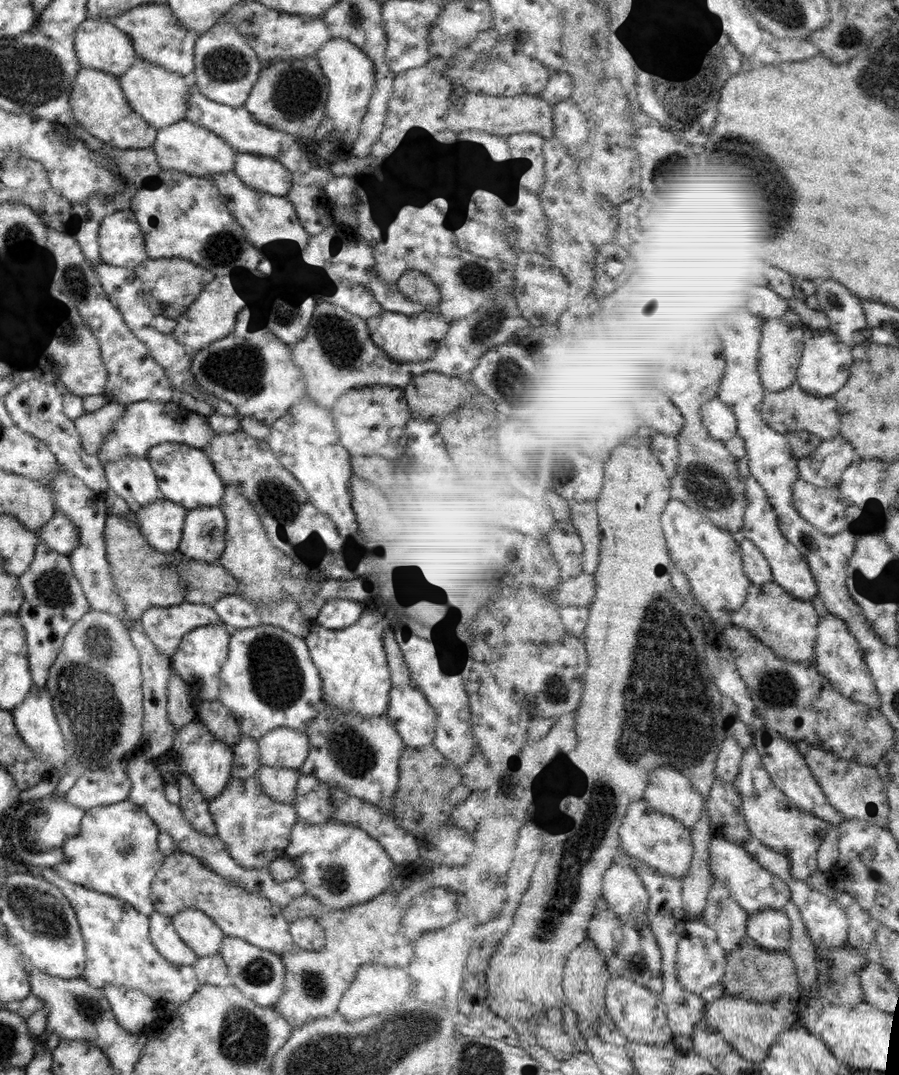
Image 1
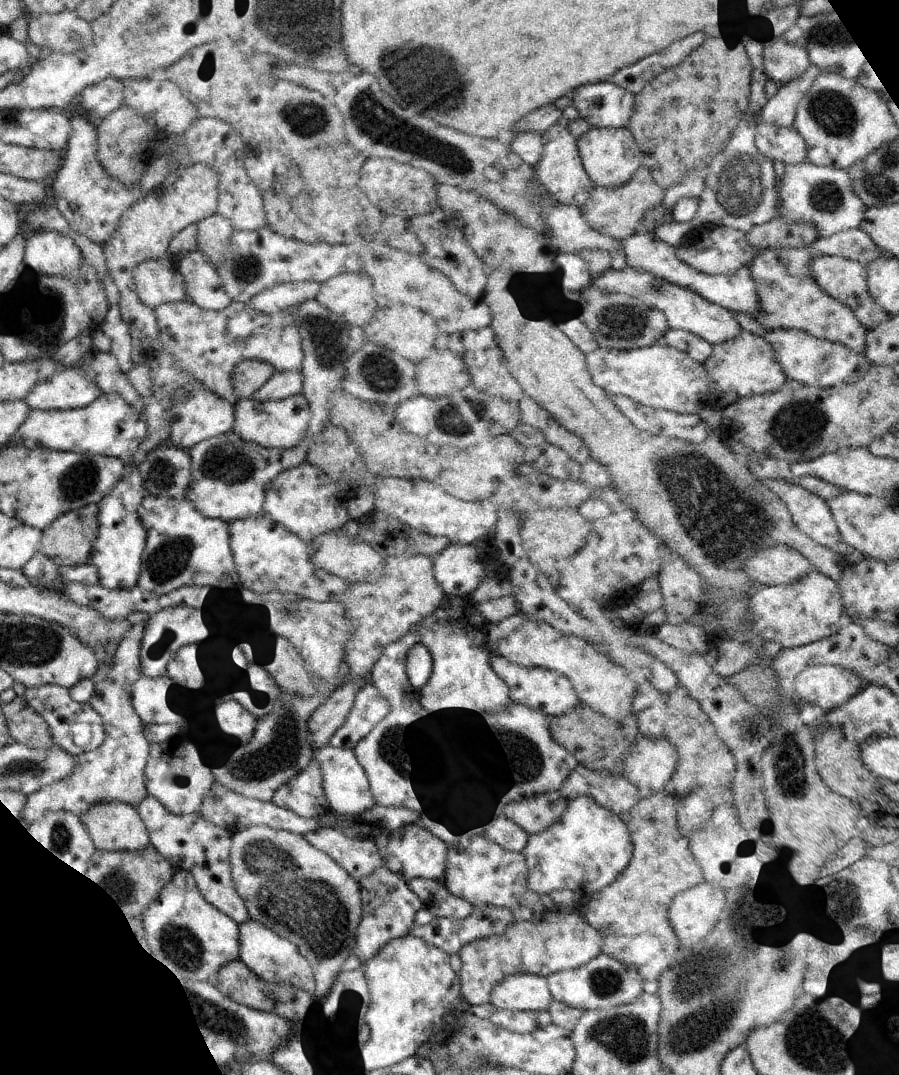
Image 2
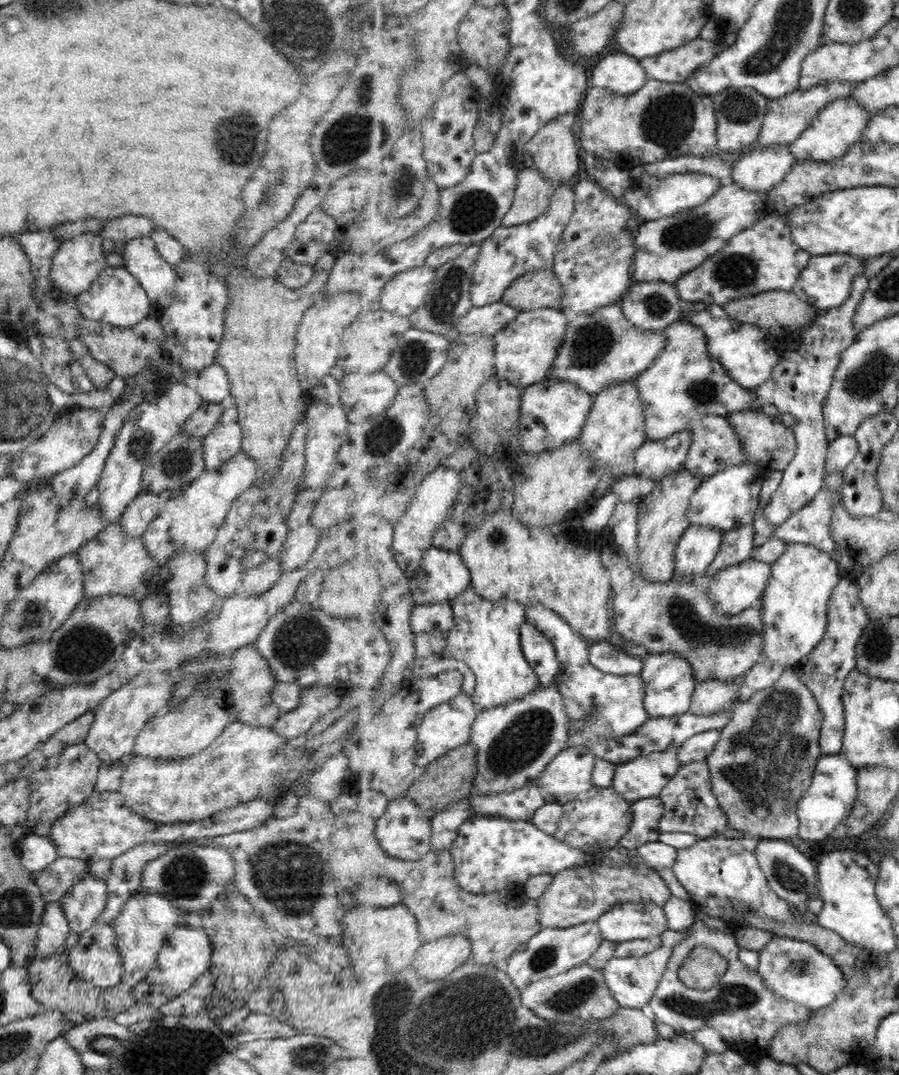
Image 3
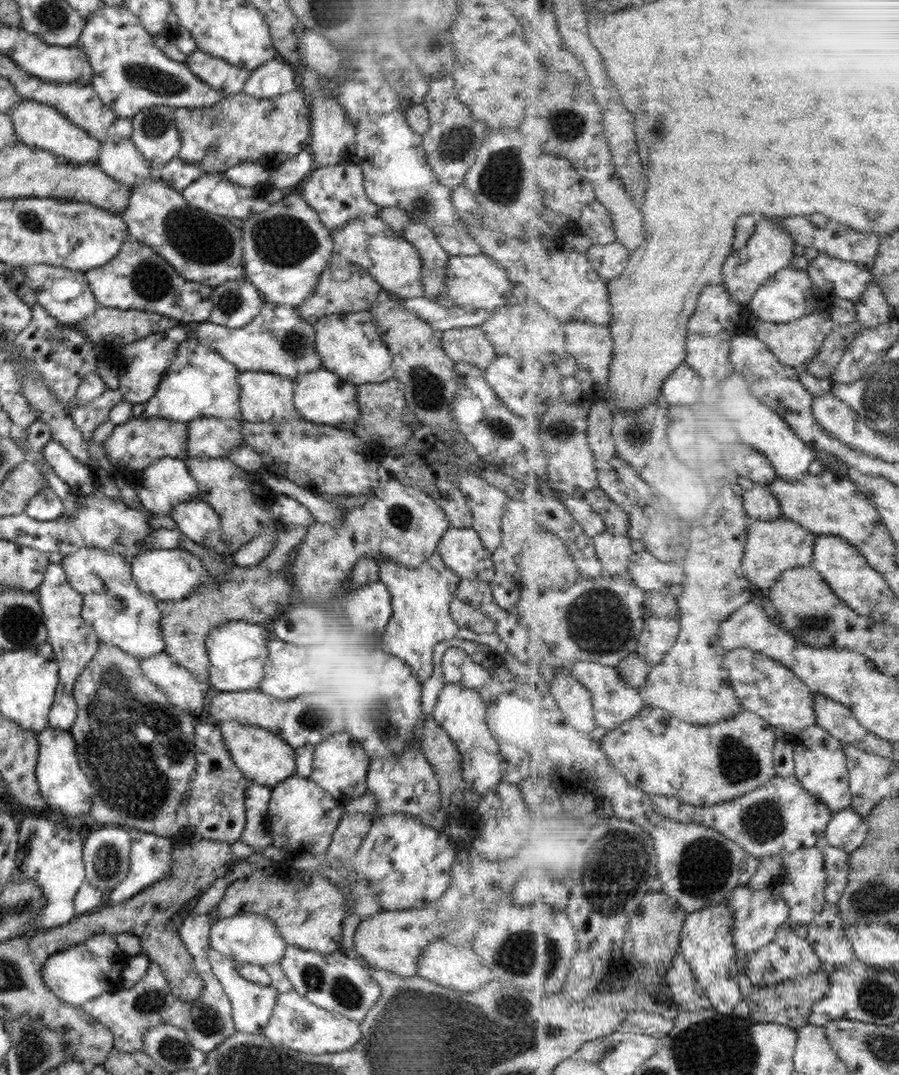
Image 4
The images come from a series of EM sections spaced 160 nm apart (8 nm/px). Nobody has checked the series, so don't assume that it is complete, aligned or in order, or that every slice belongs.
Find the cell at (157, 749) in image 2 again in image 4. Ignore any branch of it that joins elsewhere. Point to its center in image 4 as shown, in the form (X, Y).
(123, 617)

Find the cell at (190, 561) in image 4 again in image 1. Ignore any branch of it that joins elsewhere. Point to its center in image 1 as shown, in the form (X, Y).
(160, 525)

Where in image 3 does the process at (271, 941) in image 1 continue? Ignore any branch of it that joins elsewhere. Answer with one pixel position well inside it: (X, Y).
(581, 893)

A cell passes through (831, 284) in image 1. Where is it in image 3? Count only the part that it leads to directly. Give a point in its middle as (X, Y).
(76, 261)

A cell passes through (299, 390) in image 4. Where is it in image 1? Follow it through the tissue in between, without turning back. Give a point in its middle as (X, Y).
(371, 421)

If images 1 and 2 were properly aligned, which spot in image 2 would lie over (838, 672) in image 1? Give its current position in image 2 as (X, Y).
(827, 374)

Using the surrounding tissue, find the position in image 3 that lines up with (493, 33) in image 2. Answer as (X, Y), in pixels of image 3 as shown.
(146, 132)

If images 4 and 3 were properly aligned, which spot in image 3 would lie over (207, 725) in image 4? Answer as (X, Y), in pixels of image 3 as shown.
(693, 745)

